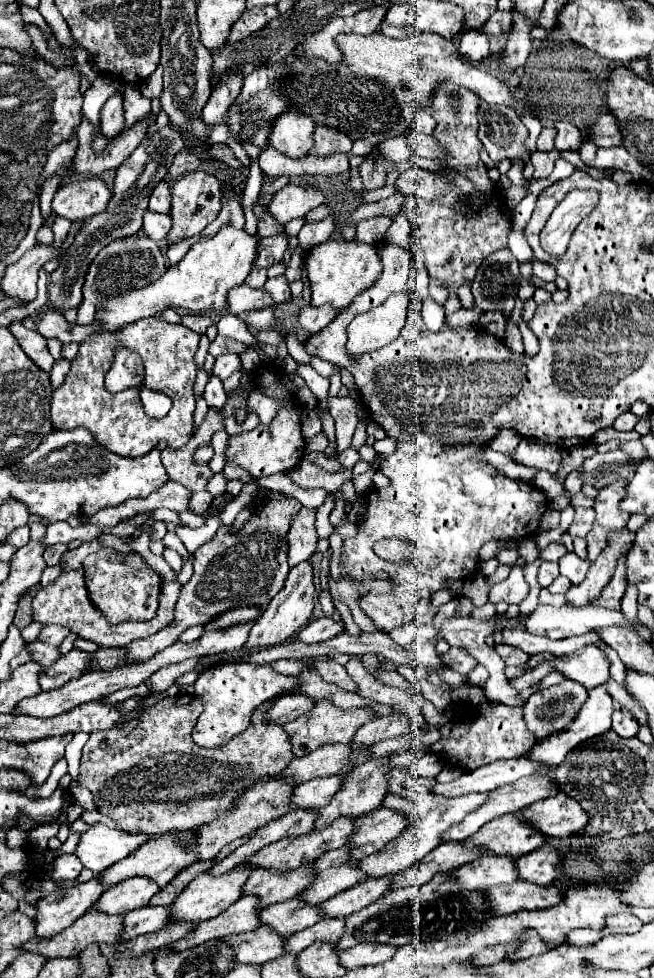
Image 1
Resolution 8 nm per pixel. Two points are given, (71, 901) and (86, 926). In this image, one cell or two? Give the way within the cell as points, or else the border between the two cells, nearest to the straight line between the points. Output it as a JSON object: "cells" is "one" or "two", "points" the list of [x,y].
{"cells":"two","points":[[36,936],[41,939],[52,939],[55,935],[60,935],[67,927],[76,923],[76,920],[85,915],[90,908],[93,908]]}

